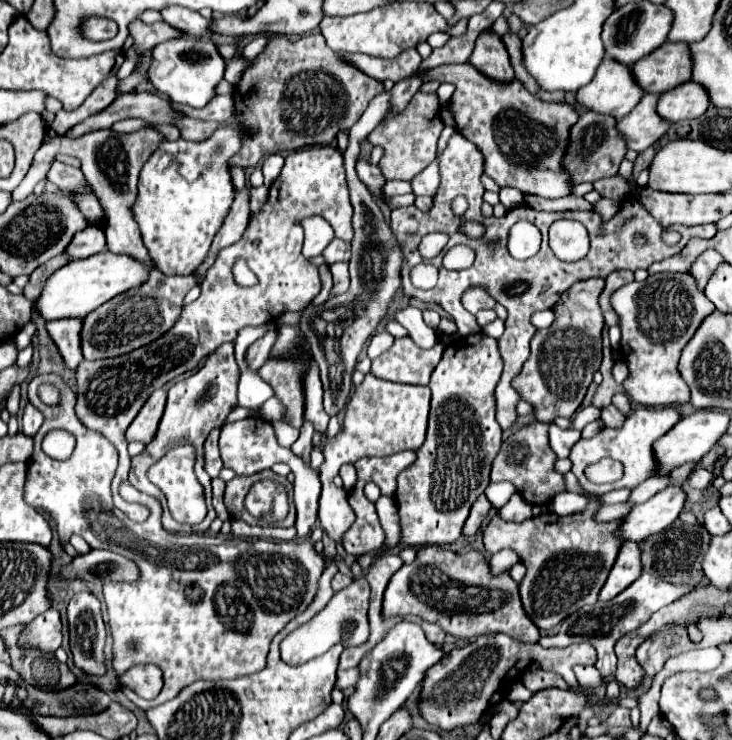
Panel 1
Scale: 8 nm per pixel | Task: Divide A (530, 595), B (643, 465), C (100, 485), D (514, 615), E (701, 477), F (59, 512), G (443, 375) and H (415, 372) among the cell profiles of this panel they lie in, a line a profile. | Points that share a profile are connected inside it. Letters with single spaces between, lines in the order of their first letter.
A
B
C F
D
E
G
H

